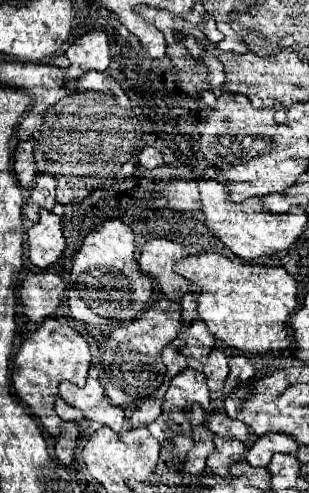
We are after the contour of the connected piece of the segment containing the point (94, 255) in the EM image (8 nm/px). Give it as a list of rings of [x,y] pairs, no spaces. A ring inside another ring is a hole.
[[[121,220],[99,222],[85,238],[81,248],[73,256],[71,276],[67,286],[67,304],[71,318],[87,324],[111,324],[129,322],[141,316],[149,306],[153,284],[151,278],[143,276],[135,260],[135,234]]]

